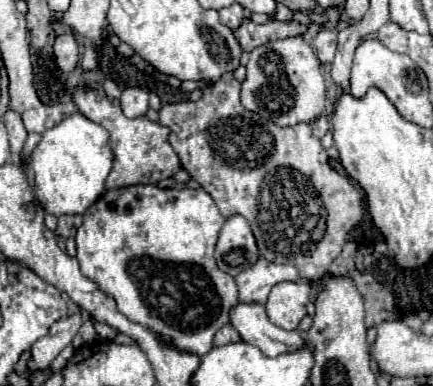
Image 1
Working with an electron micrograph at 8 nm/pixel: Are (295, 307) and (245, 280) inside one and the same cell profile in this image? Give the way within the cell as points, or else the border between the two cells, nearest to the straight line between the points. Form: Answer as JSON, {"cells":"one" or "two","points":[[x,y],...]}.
{"cells":"two","points":[[265,306],[267,304],[271,289],[277,283],[301,281]]}

